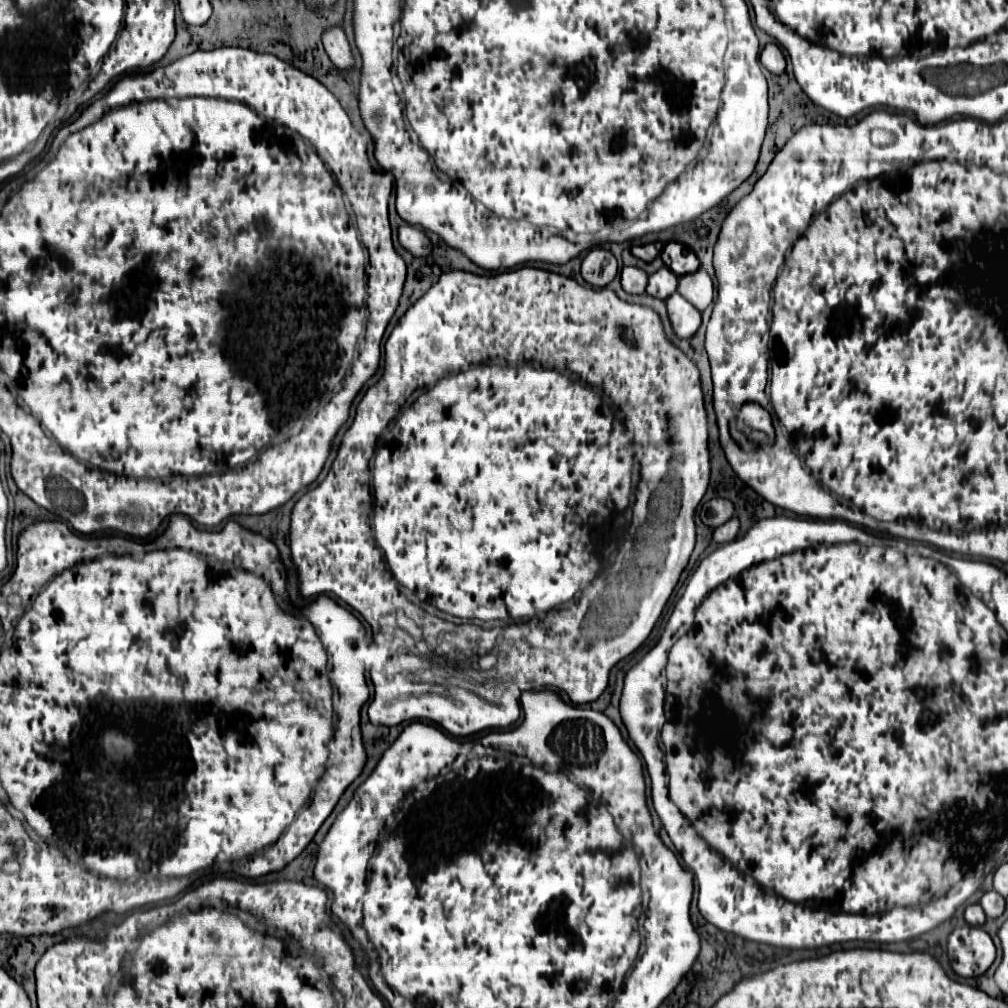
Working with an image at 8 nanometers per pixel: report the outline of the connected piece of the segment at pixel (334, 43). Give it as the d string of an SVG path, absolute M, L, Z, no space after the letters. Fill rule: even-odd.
M330 26L328 30L324 30L322 44L324 44L326 54L334 62L334 66L338 66L338 68L350 68L354 64L348 40L346 40L344 30L340 26Z

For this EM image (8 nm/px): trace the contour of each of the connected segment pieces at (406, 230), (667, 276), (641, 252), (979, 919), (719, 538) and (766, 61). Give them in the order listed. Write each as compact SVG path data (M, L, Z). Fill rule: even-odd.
M408 224L400 226L398 240L400 240L402 248L406 248L416 258L424 258L432 252L432 242L428 240L428 236L414 226L408 226Z
M664 266L664 268L660 268L658 272L654 272L650 276L646 292L650 296L658 298L658 300L666 300L670 294L676 292L676 286L678 286L678 276Z
M652 242L652 244L644 244L644 246L632 246L632 254L644 262L652 262L662 250L662 242Z
M970 904L970 906L966 908L966 912L964 912L964 918L966 918L966 922L968 922L970 926L982 926L984 920L986 920L984 910L982 910L980 904Z
M732 516L732 520L728 520L726 524L722 524L722 526L718 526L718 528L714 530L714 542L718 542L718 544L732 542L732 540L736 538L736 534L738 534L738 528L740 528L738 518Z
M768 44L764 50L762 50L762 56L760 56L760 62L764 64L764 68L774 74L774 76L780 76L786 68L786 60L784 60L784 54L782 50L776 46L776 44Z

